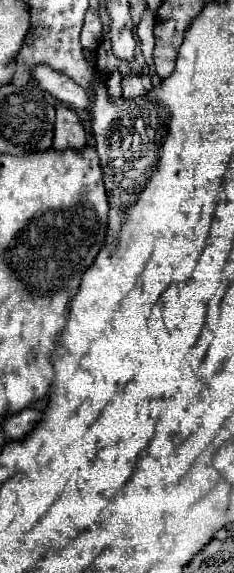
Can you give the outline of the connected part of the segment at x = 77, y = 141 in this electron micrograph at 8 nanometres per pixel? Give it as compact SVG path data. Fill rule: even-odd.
M64 104L56 106L56 124L54 124L54 150L76 150L82 152L86 148L86 132L78 114Z

